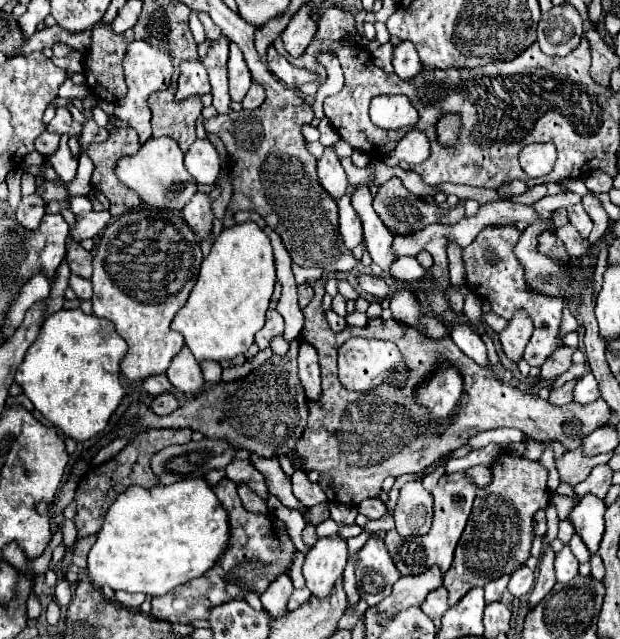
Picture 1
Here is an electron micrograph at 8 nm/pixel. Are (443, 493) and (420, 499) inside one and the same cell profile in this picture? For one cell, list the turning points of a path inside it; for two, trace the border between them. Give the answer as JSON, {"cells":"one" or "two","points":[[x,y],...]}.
{"cells":"two","points":[[396,529],[396,531],[401,536],[404,537],[422,536],[423,534],[429,532],[432,526],[434,514],[434,498],[431,492]]}

